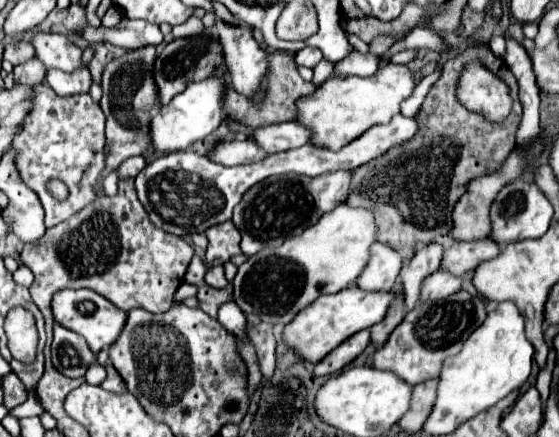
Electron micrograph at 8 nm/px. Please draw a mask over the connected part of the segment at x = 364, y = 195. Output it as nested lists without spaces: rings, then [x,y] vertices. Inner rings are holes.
[[[472,45],[462,55],[450,59],[442,67],[442,77],[430,89],[420,113],[416,115],[420,131],[412,143],[388,151],[380,159],[358,167],[352,175],[352,187],[348,195],[350,207],[368,207],[376,215],[380,227],[380,241],[404,249],[416,249],[418,243],[432,243],[436,237],[446,237],[452,223],[452,209],[464,195],[468,183],[490,171],[496,171],[510,151],[516,147],[516,131],[522,121],[522,105],[518,101],[518,85],[506,63],[492,55],[486,45]],[[472,61],[484,63],[498,79],[510,87],[512,111],[508,119],[500,123],[488,121],[484,115],[468,111],[456,97],[456,83],[464,67]]]

